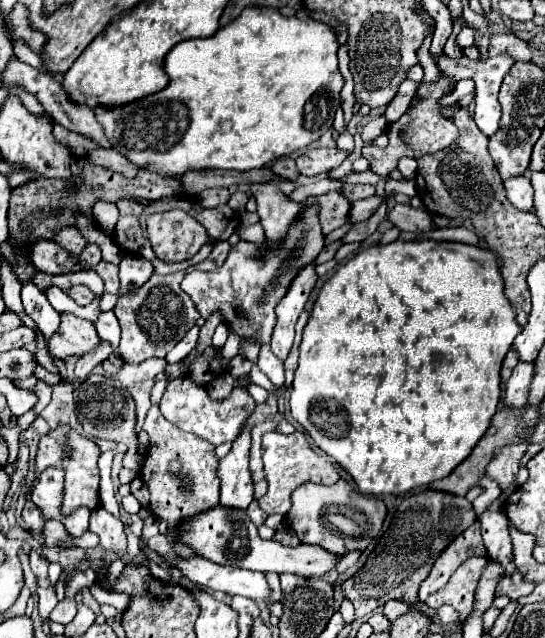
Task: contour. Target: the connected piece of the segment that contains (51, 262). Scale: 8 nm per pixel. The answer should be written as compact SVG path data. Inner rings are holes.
M38 239L30 243L30 263L38 267L44 273L50 275L60 275L60 273L70 273L82 269L78 259L70 257L64 249L60 249L56 243L48 239Z

